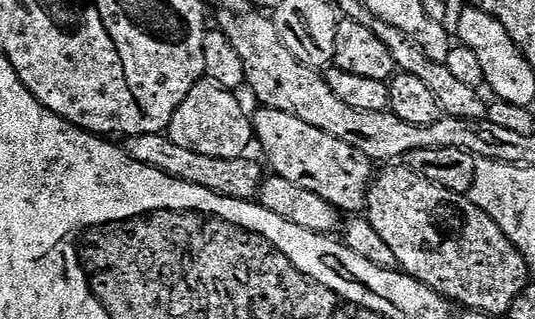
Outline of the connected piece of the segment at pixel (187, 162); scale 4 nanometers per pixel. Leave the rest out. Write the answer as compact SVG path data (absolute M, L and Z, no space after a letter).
M165 133L140 134L133 139L132 153L142 162L154 166L157 170L163 170L171 178L183 178L185 182L191 182L197 186L208 188L212 192L222 194L225 198L244 198L254 200L259 197L259 191L264 181L264 173L254 162L249 162L249 157L240 158L213 158L196 152L190 146L181 141L166 138Z

